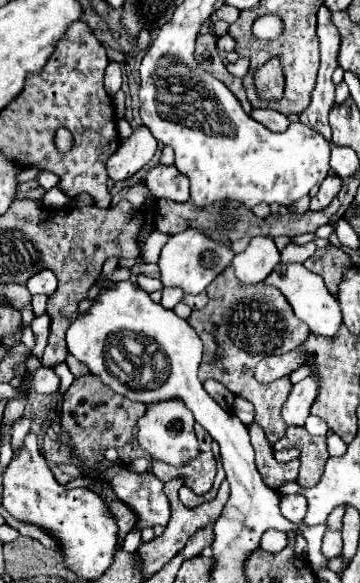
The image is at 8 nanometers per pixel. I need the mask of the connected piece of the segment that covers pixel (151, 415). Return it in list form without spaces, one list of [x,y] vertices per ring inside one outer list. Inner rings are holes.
[[[168,400],[168,402],[156,402],[146,406],[146,414],[138,422],[138,438],[142,448],[148,452],[152,460],[170,464],[170,466],[182,466],[200,452],[200,444],[194,432],[194,418],[186,410],[186,406],[178,400]],[[172,426],[178,426],[176,432],[172,432]]]

